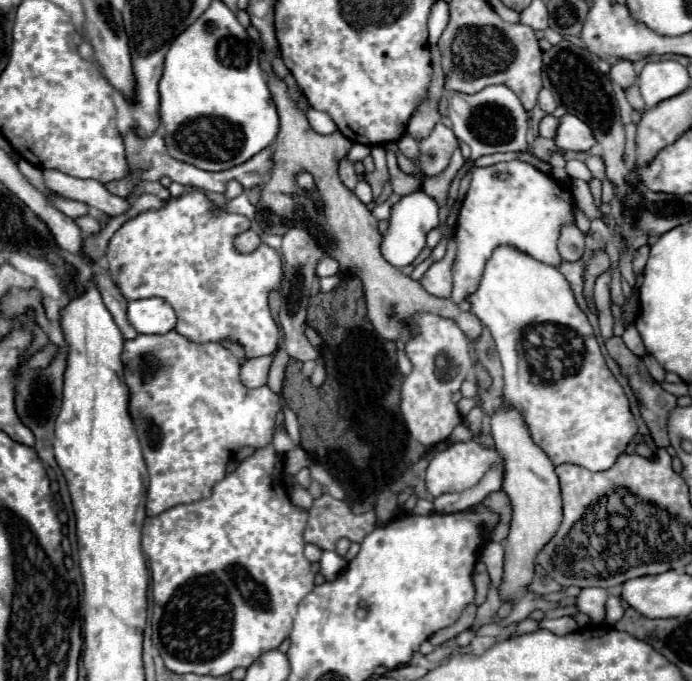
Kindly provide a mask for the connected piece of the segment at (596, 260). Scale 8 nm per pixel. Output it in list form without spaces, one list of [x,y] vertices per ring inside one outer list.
[[[596,251],[594,257],[586,263],[586,297],[590,297],[590,301],[592,301],[592,289],[596,277],[608,269],[610,269],[610,259],[604,251]]]

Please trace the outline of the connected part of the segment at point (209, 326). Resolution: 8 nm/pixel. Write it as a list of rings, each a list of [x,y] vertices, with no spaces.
[[[198,191],[184,193],[178,199],[170,199],[162,209],[144,211],[134,219],[128,219],[108,243],[108,269],[126,301],[146,297],[162,297],[168,301],[178,315],[176,331],[184,337],[198,343],[224,339],[238,341],[246,349],[248,359],[272,355],[278,347],[278,327],[270,315],[268,297],[280,287],[282,263],[280,255],[268,245],[260,245],[250,255],[238,253],[232,241],[248,229],[250,221],[246,217],[216,207]]]

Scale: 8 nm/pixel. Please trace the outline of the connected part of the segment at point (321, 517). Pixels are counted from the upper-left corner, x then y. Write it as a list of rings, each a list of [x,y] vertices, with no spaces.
[[[324,493],[314,501],[310,509],[304,537],[308,543],[318,545],[320,549],[334,549],[338,539],[346,537],[350,541],[360,543],[372,529],[374,511],[356,517],[344,501],[338,501],[332,495]]]

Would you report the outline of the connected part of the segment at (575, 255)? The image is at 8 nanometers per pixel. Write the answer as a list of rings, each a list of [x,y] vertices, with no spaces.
[[[566,225],[562,229],[558,251],[564,261],[578,261],[584,255],[584,235],[576,229],[576,225]]]

